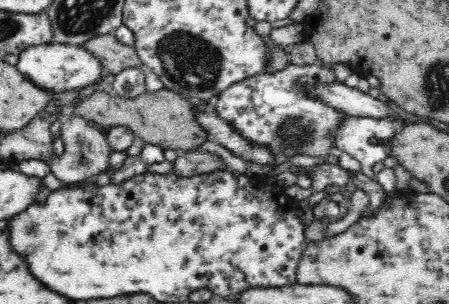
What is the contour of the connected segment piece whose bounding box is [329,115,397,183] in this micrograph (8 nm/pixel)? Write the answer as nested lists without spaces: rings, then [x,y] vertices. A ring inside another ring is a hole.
[[[347,115],[340,118],[338,128],[330,132],[330,148],[336,153],[345,152],[356,158],[362,173],[378,183],[372,166],[390,156],[390,147],[388,144],[370,144],[370,138],[390,141],[396,130],[393,119]]]

